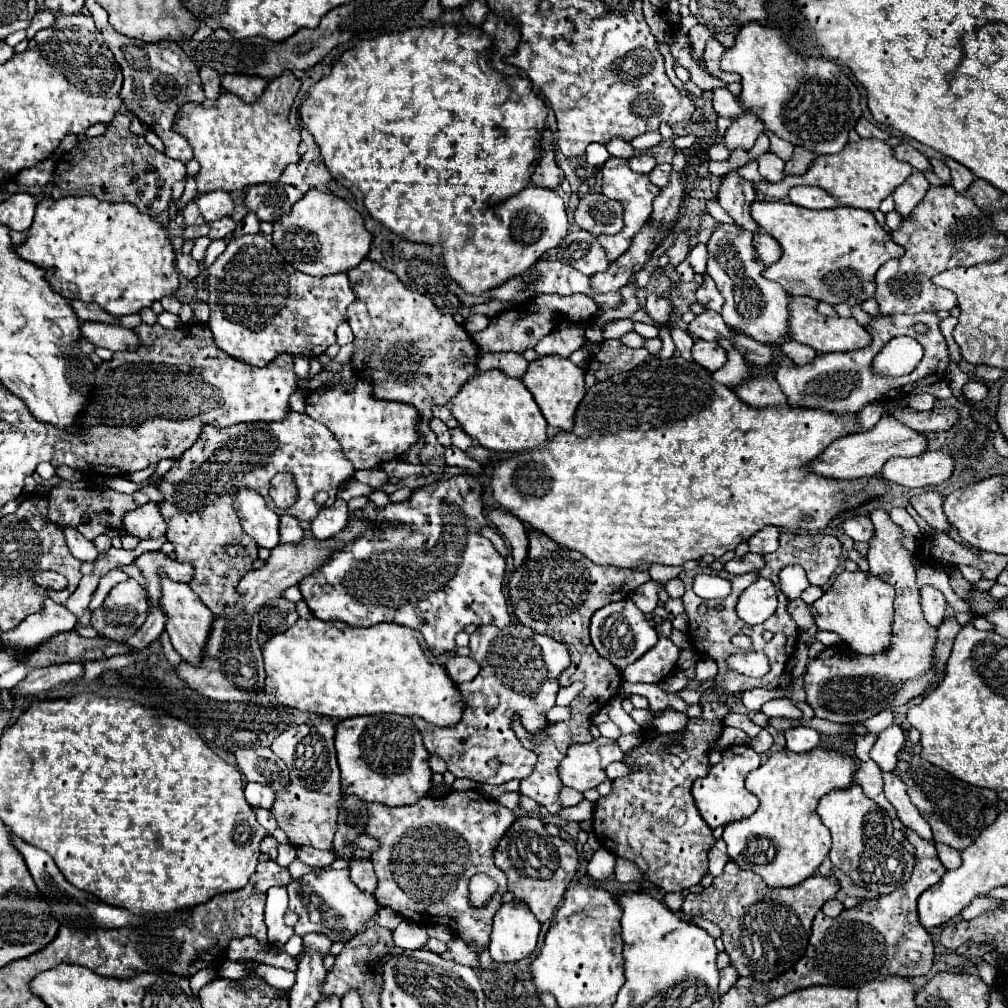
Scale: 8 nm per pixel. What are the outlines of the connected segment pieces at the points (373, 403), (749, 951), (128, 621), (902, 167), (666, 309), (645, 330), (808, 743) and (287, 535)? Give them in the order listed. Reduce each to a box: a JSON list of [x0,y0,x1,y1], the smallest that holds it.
[[306,380,418,470],[680,862,840,982],[92,578,146,642],[754,138,912,212],[646,294,672,328],[634,322,658,338],[784,726,820,752],[280,516,304,544]]

